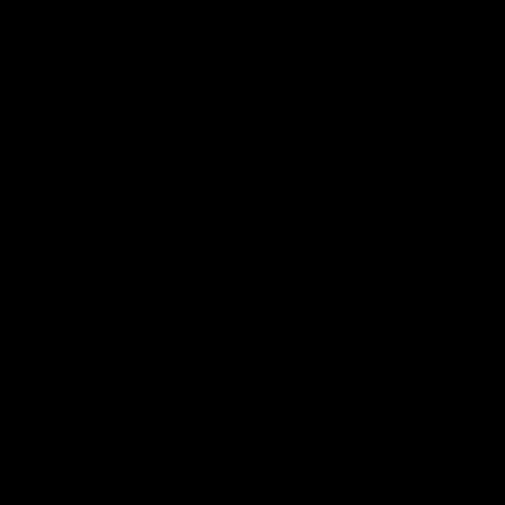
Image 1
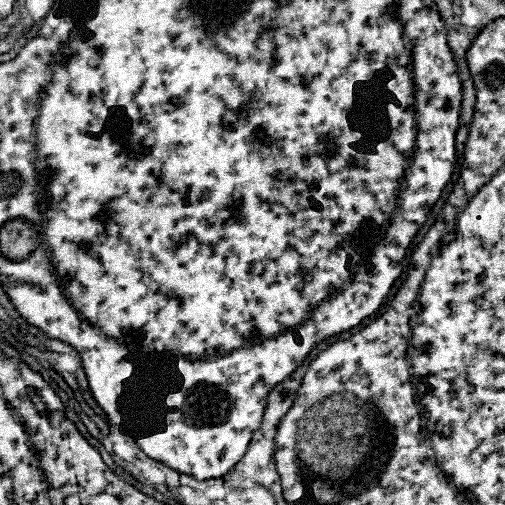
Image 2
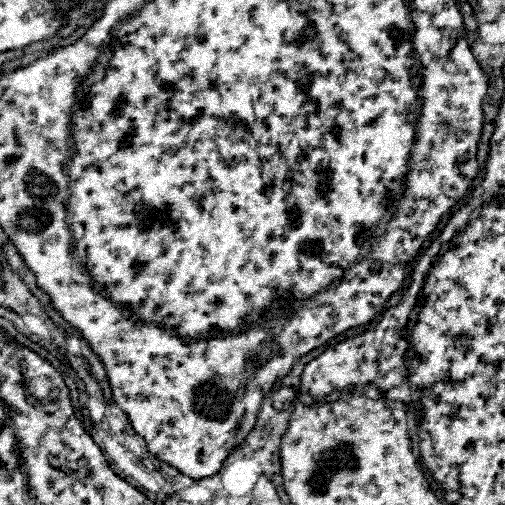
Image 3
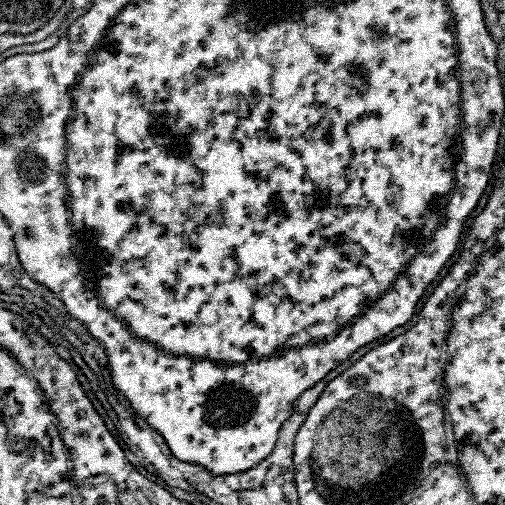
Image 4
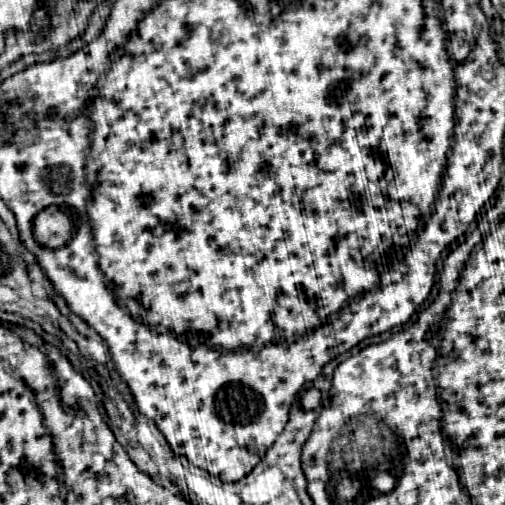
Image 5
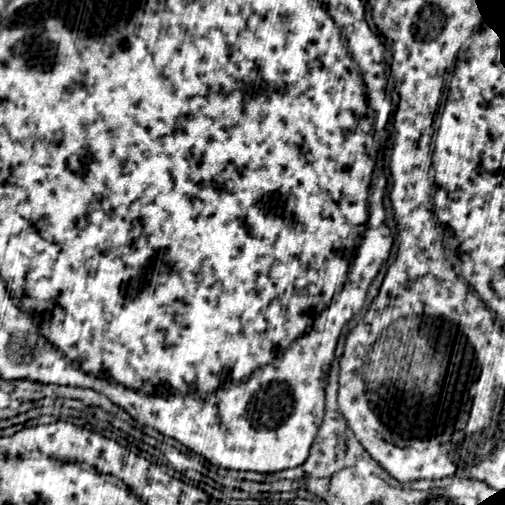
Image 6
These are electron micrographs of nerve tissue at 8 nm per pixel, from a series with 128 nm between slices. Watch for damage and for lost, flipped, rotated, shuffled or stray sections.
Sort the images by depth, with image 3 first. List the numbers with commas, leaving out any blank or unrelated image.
3, 5, 2, 4, 6

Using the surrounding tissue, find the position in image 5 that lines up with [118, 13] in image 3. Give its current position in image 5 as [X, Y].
[145, 17]

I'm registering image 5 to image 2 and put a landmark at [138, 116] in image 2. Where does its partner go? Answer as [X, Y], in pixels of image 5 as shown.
[182, 112]

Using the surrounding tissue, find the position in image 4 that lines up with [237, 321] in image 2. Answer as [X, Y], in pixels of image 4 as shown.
[268, 322]

